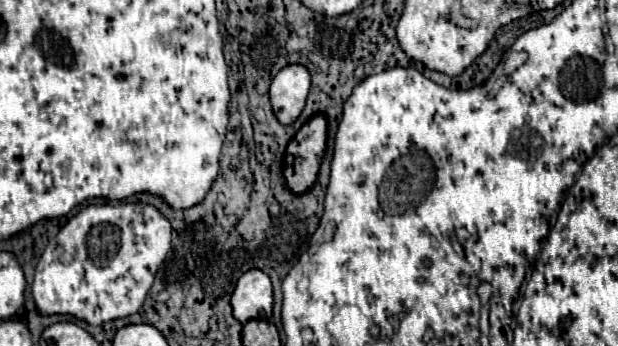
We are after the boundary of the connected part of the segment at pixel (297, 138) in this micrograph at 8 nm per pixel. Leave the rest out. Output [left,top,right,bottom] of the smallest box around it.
[283,114,327,194]

